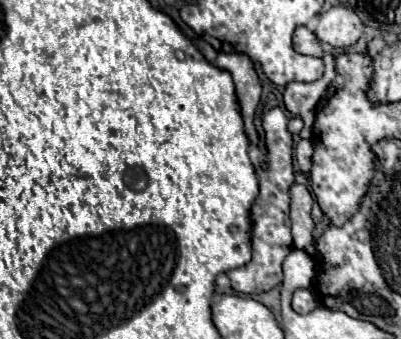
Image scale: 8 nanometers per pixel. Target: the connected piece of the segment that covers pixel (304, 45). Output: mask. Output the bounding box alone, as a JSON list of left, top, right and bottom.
[293,26,323,56]

